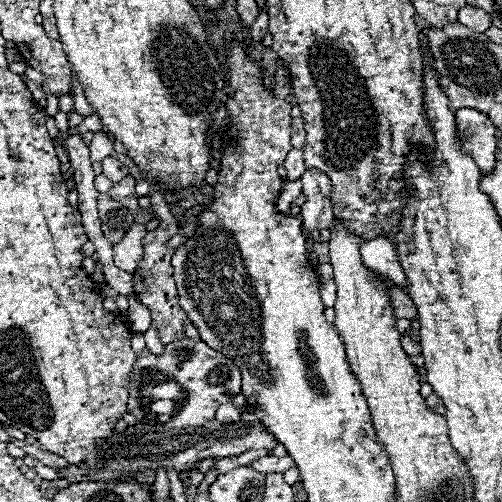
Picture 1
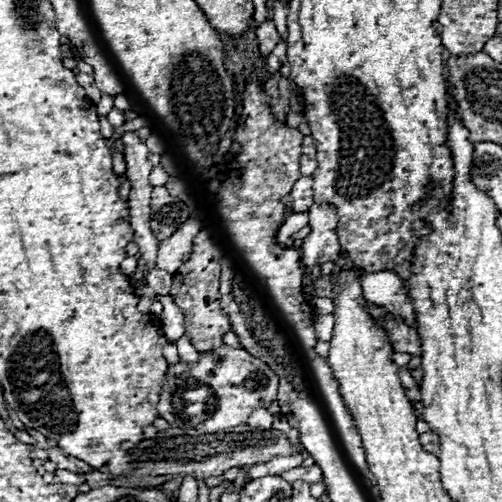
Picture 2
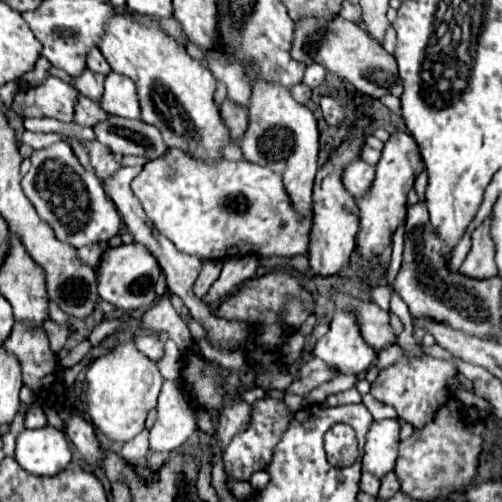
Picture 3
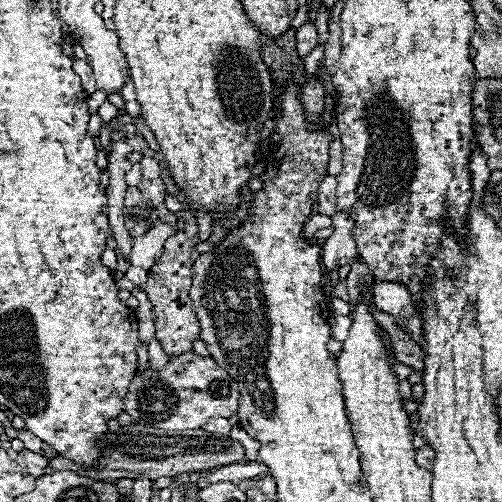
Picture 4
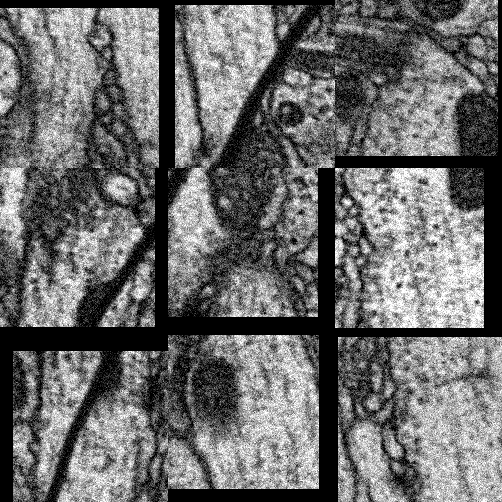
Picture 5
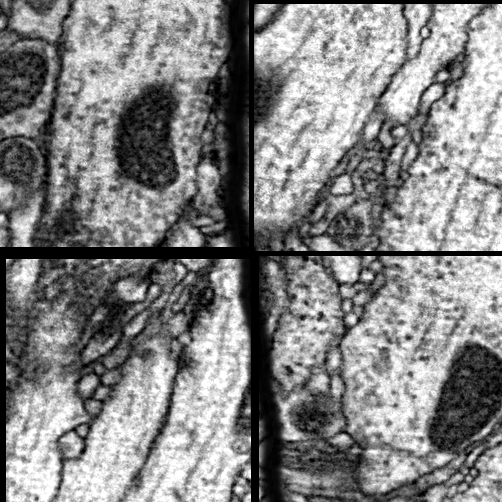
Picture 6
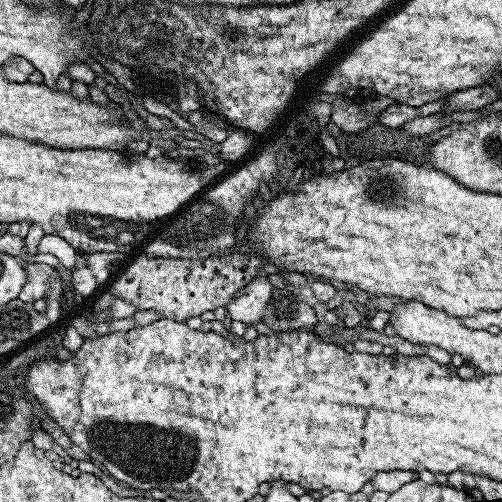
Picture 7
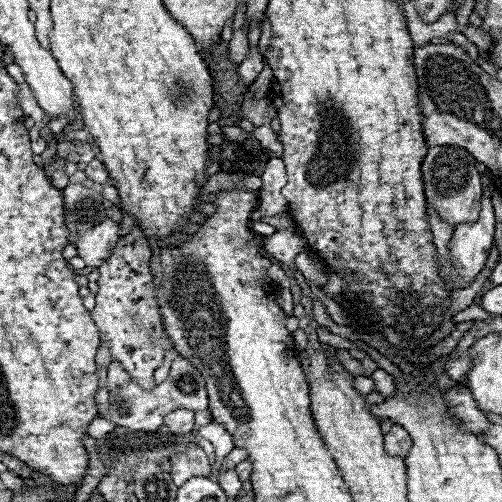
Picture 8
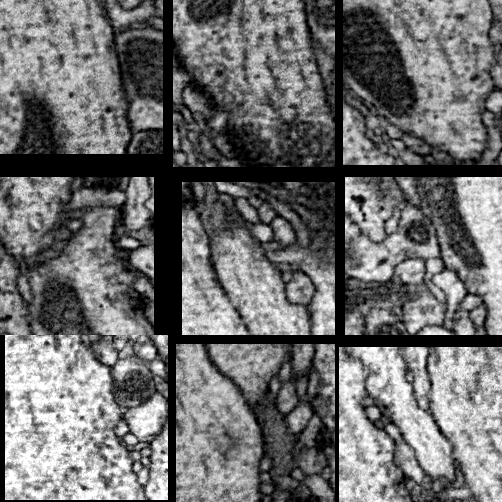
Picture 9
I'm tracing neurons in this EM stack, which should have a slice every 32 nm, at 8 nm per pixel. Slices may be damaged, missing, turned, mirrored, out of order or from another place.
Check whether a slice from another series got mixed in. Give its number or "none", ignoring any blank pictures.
3

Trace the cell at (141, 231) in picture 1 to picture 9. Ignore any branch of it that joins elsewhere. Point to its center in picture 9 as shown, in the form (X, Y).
(147, 421)

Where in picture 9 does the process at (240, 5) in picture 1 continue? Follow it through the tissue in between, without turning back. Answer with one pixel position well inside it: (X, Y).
(287, 401)

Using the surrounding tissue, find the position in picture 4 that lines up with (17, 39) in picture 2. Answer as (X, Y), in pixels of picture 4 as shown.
(22, 20)

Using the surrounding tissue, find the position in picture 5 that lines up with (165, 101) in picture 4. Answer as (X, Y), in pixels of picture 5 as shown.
(293, 390)

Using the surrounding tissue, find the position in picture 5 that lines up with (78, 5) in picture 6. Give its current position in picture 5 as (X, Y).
(41, 467)

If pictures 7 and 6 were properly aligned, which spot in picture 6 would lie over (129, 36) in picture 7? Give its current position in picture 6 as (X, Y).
(59, 333)

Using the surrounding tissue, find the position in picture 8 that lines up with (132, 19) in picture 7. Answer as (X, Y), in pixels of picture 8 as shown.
(427, 320)

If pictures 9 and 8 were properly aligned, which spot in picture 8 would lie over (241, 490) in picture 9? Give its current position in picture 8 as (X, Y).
(190, 139)

